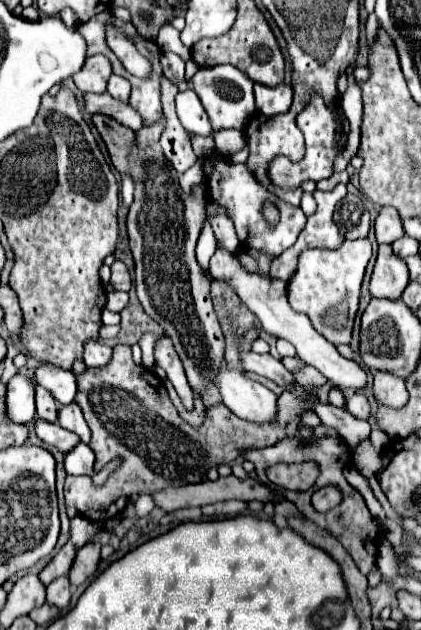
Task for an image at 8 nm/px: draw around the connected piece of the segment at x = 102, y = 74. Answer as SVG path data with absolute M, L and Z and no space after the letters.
M93 55L87 57L85 67L73 75L73 81L83 93L105 93L109 77L111 77L109 59L105 55Z

